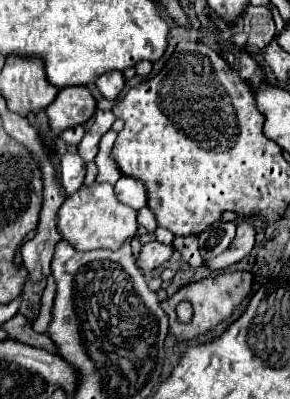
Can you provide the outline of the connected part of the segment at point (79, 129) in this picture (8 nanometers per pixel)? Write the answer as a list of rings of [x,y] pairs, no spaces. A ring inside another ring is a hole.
[[[75,126],[75,128],[67,128],[67,130],[61,134],[61,138],[63,138],[67,144],[79,144],[81,138],[83,138],[83,134],[85,134],[83,126]]]

